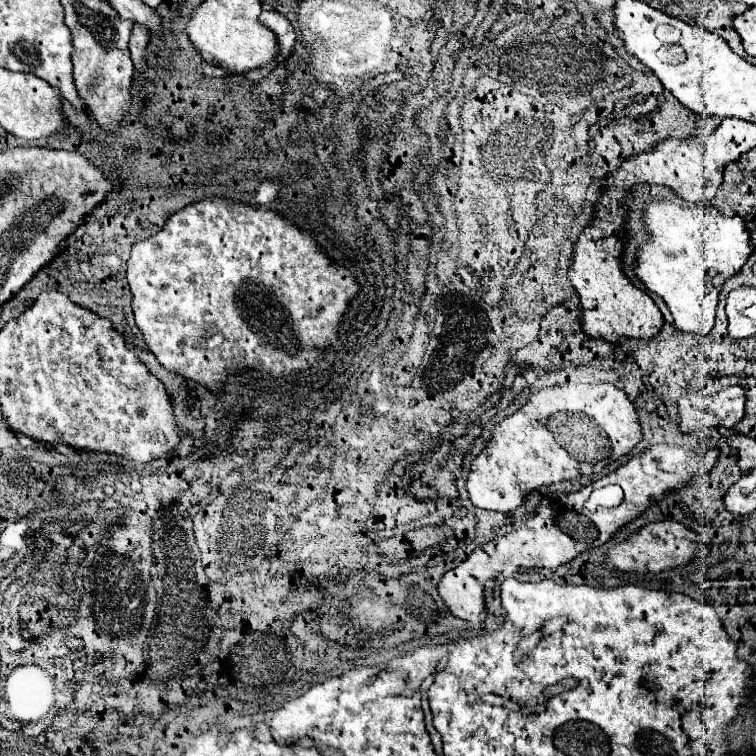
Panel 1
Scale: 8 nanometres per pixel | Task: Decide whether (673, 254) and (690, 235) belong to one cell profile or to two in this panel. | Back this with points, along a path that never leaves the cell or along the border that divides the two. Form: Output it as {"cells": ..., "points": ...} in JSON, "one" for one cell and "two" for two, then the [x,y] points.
{"cells":"one","points":[[679,243]]}

